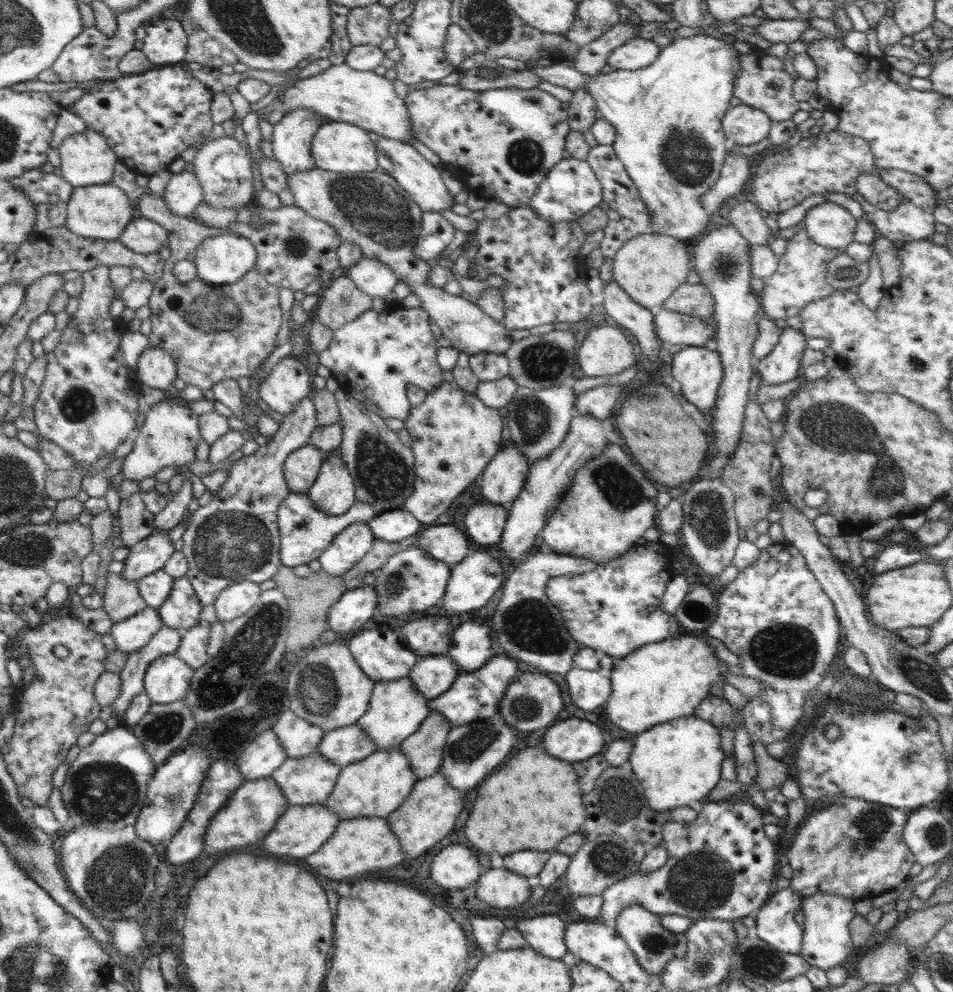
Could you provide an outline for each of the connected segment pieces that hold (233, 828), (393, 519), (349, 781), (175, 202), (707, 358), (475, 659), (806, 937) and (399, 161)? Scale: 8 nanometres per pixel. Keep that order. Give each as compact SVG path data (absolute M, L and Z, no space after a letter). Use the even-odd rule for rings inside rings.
M271 777L244 780L224 806L210 819L208 829L204 833L204 847L200 851L199 858L208 858L216 852L230 852L230 850L238 850L238 848L259 843L266 835L269 835L278 817L286 812L288 806L278 784Z
M390 510L374 516L368 523L375 540L398 542L422 531L422 524L406 510Z
M399 746L380 752L374 751L354 764L341 767L336 785L325 804L338 816L338 820L360 817L387 819L412 792L416 781L417 778Z
M186 170L172 173L160 197L168 206L168 210L172 210L172 214L189 218L194 217L196 208L205 200L196 174Z
M682 346L672 360L672 376L680 382L682 396L702 414L711 414L723 377L720 355L703 346Z
M464 622L454 630L447 655L456 662L459 671L474 672L492 658L490 632L490 625L480 622Z
M812 894L802 900L804 913L803 946L799 953L809 967L828 971L842 964L854 950L848 923L856 916L854 900L838 894Z
M381 136L376 144L376 156L380 168L398 182L414 202L426 212L440 213L454 206L454 196L445 186L436 166L424 158L410 143Z

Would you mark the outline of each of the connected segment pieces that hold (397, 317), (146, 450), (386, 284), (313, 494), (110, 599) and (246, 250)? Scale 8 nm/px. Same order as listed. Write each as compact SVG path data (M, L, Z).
M387 305L381 312L370 308L356 320L333 331L332 342L326 350L315 354L315 360L317 364L326 366L339 388L366 406L366 410L383 419L405 421L411 409L406 397L408 384L430 392L444 381L443 370L436 360L438 348L426 310Z
M164 399L145 413L144 422L133 437L134 446L123 458L122 476L139 484L144 478L154 477L155 473L169 466L175 465L179 471L185 471L186 465L196 459L196 448L201 439L198 415L190 408L184 408L176 399Z
M364 256L352 268L346 269L345 275L350 276L354 284L372 299L385 300L398 284L398 276L388 266Z
M329 453L306 496L324 515L334 517L348 513L357 502L354 482L340 454Z
M108 572L106 585L102 608L113 623L122 622L146 608L138 593L137 583L122 578L121 573Z
M234 232L202 240L193 253L197 280L212 286L238 282L257 262L252 242Z

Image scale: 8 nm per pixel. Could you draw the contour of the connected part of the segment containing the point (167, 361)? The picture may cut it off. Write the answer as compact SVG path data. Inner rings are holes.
M148 346L140 355L133 376L148 388L169 390L177 377L176 363L162 348Z

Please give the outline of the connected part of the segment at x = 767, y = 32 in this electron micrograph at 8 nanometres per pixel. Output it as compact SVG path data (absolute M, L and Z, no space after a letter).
M801 19L795 20L766 20L764 24L754 27L756 34L771 43L783 43L788 45L791 42L800 41L806 30L811 28L809 22L802 22Z

